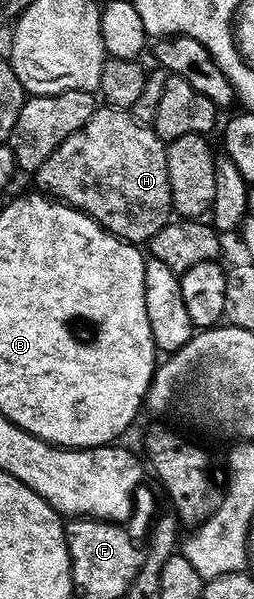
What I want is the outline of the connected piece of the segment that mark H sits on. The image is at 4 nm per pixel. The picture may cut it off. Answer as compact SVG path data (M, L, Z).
M100 106L96 114L92 117L92 120L89 121L83 129L77 133L73 133L48 160L41 163L41 166L38 168L40 169L39 183L44 187L40 188L42 188L48 196L54 197L56 200L74 207L76 211L81 211L84 215L88 215L89 218L94 219L100 227L104 227L110 235L115 235L117 238L123 240L124 243L147 245L150 244L153 237L157 237L157 233L161 233L161 229L165 229L167 224L172 222L175 202L171 196L169 161L167 160L168 144L164 143L148 124L146 127L145 124L138 123L138 121L134 119L135 117L130 111L114 111L113 108L109 106Z

